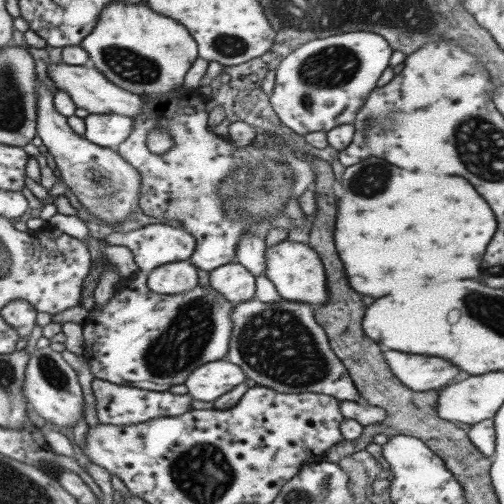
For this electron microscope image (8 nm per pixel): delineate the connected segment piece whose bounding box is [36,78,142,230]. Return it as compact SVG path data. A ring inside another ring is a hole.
M40 78L36 79L36 110L38 110L37 135L40 136L58 169L61 172L61 180L88 208L90 214L105 221L104 224L112 226L116 230L119 223L128 218L128 213L138 208L140 200L140 187L142 187L142 176L138 170L126 163L116 149L98 146L85 136L78 136L67 123L67 116L56 111L54 107L54 92L52 86L44 84Z

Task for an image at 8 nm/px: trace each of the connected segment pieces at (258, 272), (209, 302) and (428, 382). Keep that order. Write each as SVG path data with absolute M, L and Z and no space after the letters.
M244 231L242 240L236 244L236 258L234 263L241 264L255 277L266 276L266 250L264 238L258 238L258 234L250 234Z
M140 270L136 277L122 278L115 293L100 309L90 311L82 325L84 359L96 379L113 382L117 386L165 392L176 384L184 384L190 374L208 362L225 359L232 336L232 308L234 303L218 293L214 287L196 287L180 294L158 294L147 285L149 273Z
M385 348L382 353L400 383L415 392L440 392L465 376L460 367L446 358Z

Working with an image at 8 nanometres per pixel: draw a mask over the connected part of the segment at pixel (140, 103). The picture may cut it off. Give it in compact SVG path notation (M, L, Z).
M51 62L47 66L47 72L56 88L68 92L72 101L76 103L76 108L84 108L92 114L120 114L131 119L144 112L144 97L116 86L94 66L74 66L64 62Z

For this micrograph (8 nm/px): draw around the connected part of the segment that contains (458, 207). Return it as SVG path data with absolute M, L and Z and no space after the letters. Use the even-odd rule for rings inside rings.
M371 157L356 165L346 167L341 180L337 183L338 187L338 214L336 214L336 230L334 230L334 245L338 256L342 259L344 270L348 282L354 291L363 296L364 294L374 297L375 301L384 296L394 296L398 302L410 302L412 290L424 290L424 286L446 286L446 282L458 282L458 280L476 280L480 274L480 264L482 256L486 252L488 242L492 240L496 232L496 216L490 210L488 202L462 178L462 176L448 176L448 174L438 174L436 170L404 170L396 166L396 162L386 162L385 159Z

